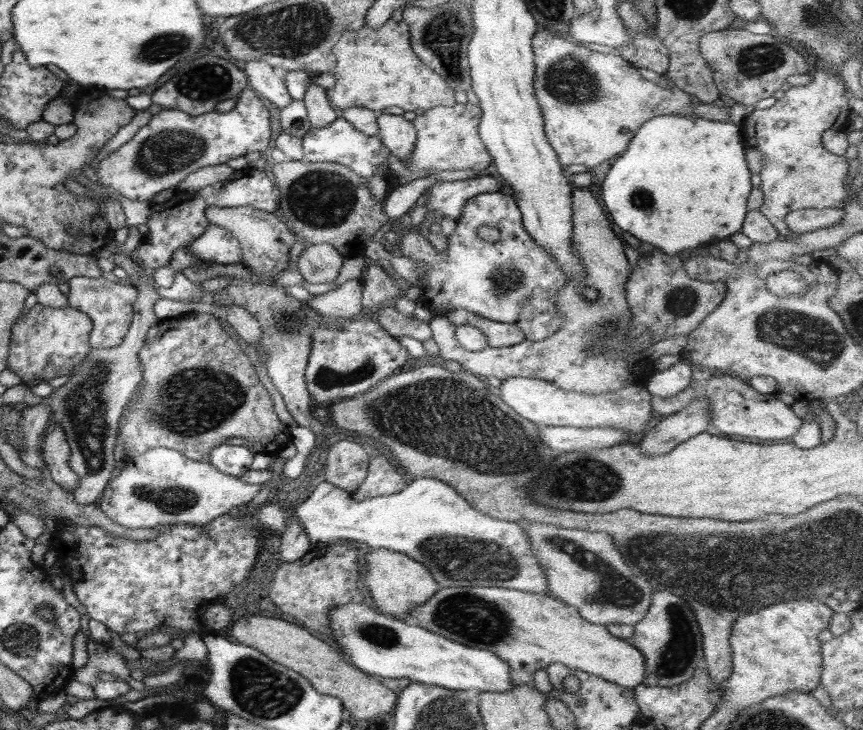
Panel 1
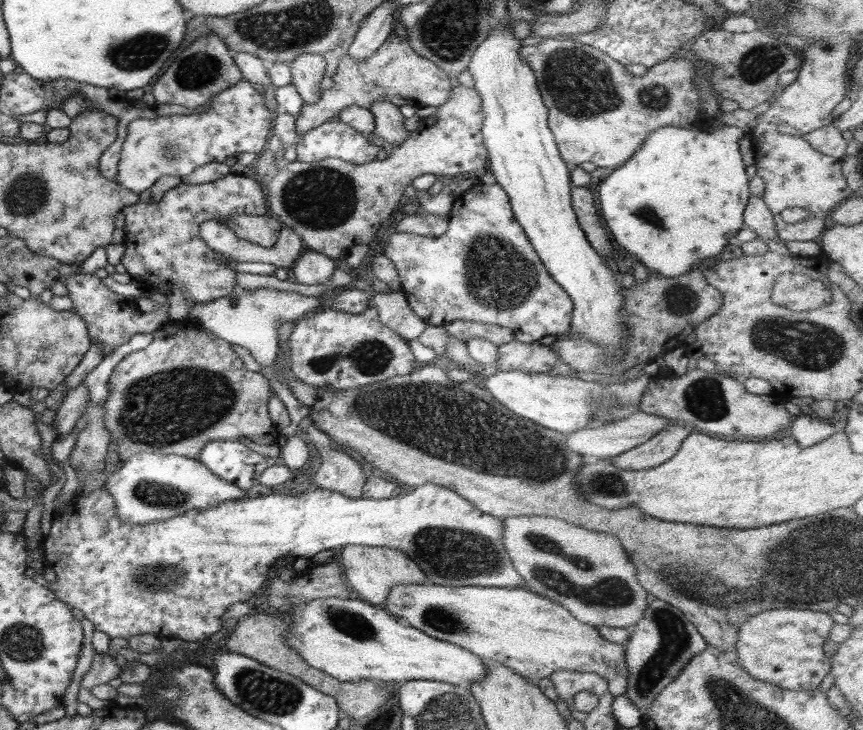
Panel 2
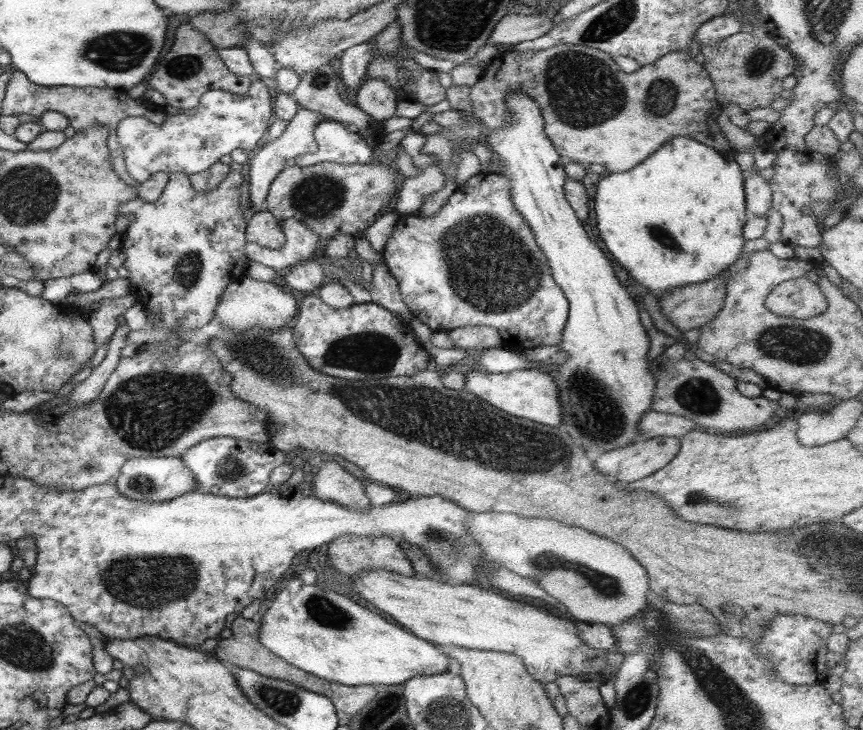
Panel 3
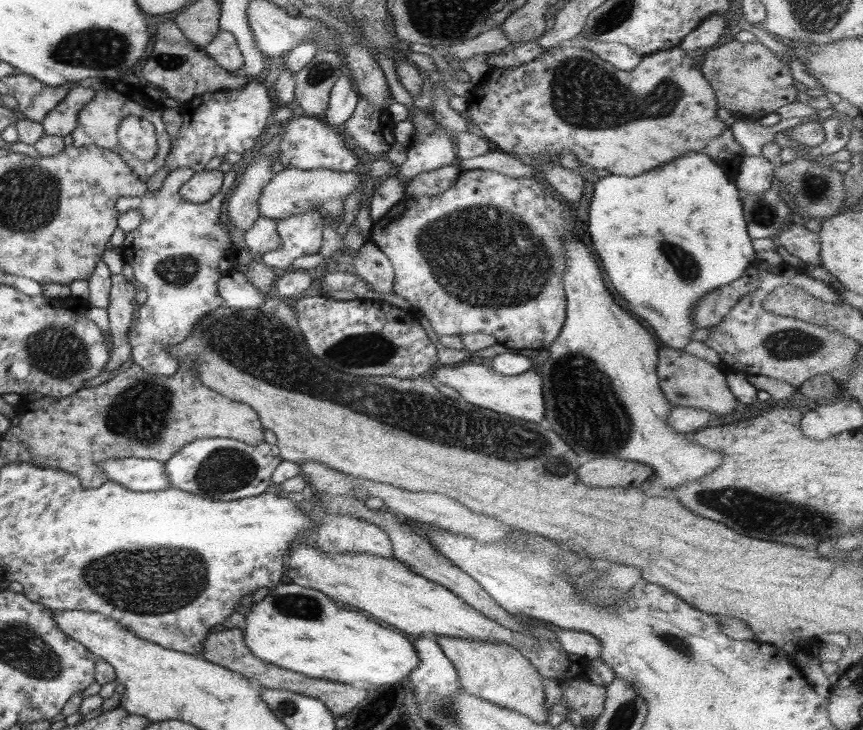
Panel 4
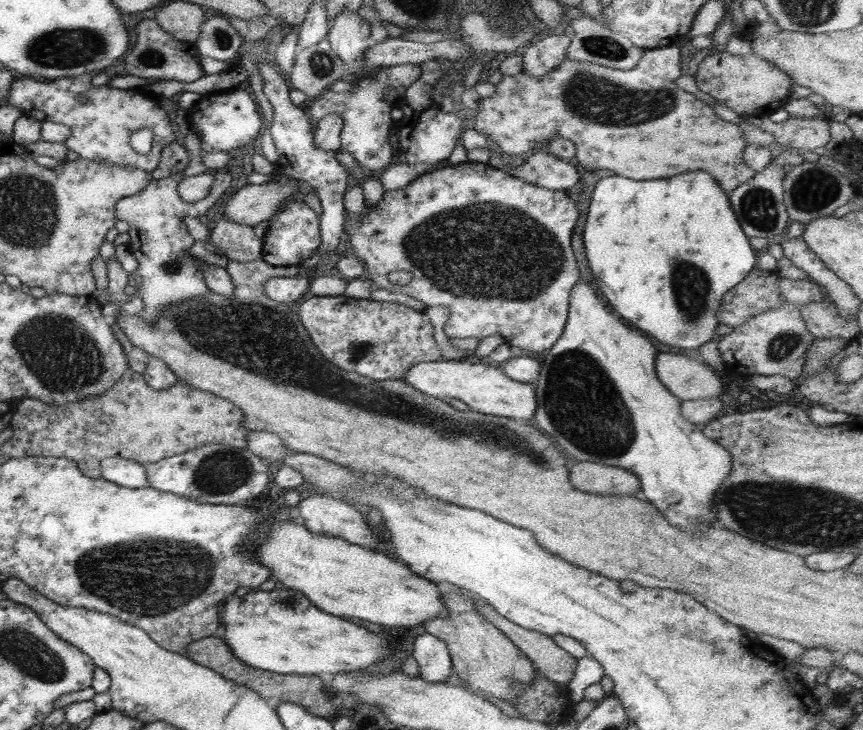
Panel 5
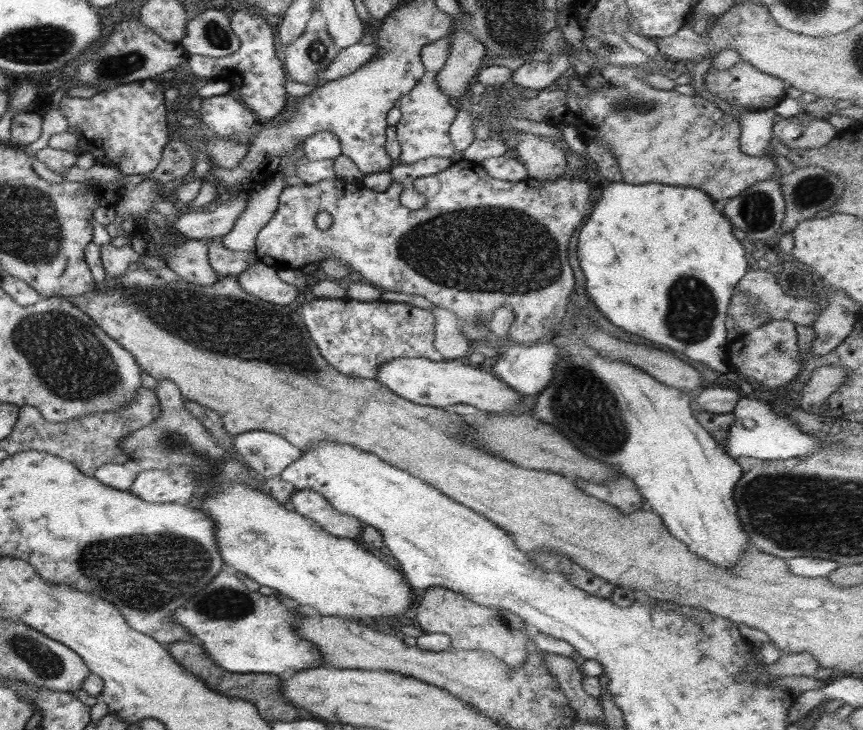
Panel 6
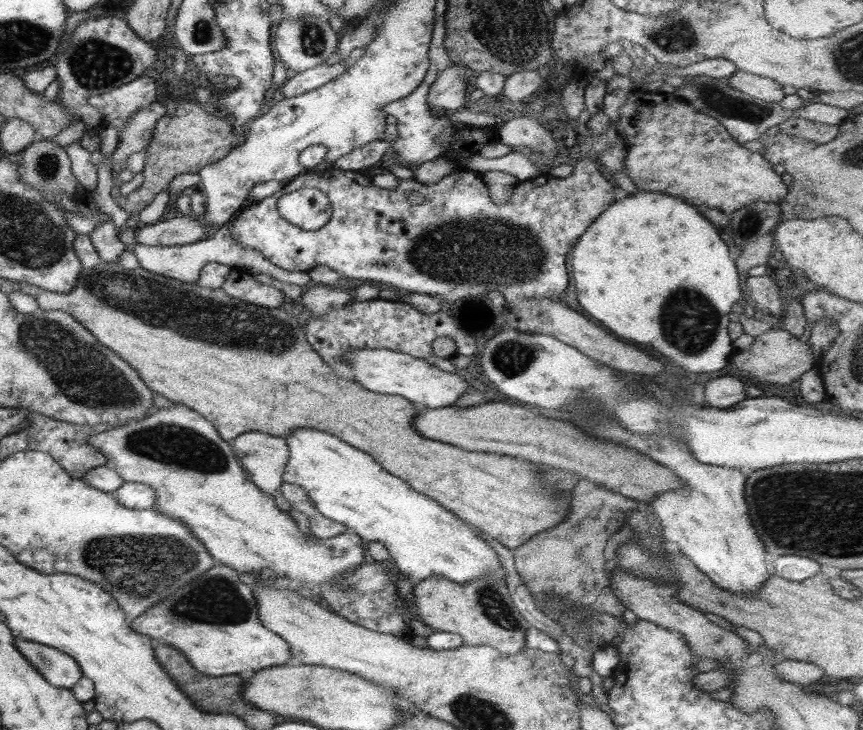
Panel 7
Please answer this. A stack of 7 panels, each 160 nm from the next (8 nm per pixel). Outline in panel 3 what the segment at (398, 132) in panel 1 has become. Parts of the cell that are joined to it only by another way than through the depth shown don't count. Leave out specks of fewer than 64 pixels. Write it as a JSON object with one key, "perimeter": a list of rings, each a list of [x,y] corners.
{"perimeter":[[[368,79],[358,90],[355,106],[360,108],[366,114],[381,125],[384,120],[388,120],[396,116],[396,108],[398,104],[398,96],[395,90],[388,86],[383,80]]]}

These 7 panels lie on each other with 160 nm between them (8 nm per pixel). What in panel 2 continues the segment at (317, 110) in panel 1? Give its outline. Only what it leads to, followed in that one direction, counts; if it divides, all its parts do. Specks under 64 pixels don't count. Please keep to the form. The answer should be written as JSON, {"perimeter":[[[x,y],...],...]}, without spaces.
{"perimeter":[[[299,54],[289,62],[292,84],[306,104],[318,104],[323,91],[320,81],[325,75],[325,60],[317,54]]]}

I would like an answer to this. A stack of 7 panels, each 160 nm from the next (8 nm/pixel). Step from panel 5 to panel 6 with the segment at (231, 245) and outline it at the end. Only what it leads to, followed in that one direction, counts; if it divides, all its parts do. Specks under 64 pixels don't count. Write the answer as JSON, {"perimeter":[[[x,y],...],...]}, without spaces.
{"perimeter":[[[221,237],[208,238],[206,248],[210,266],[217,272],[220,280],[227,276],[237,276],[249,266],[260,262],[257,260],[255,251],[232,251],[222,245]]]}

